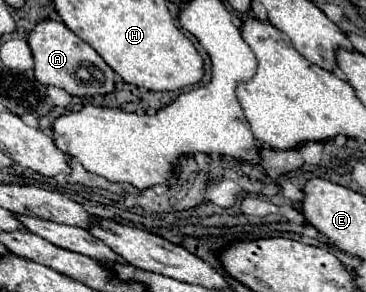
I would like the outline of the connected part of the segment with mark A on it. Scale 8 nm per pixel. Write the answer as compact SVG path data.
M45 19L35 25L27 39L33 59L35 59L35 79L43 85L55 85L65 89L67 93L79 97L105 95L115 89L115 73L113 69L99 57L99 53L79 39L65 23Z

